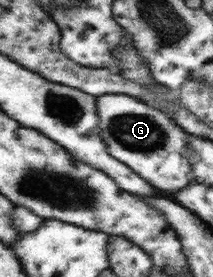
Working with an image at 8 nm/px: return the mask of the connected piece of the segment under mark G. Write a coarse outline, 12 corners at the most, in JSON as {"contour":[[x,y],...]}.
{"contour":[[129,94],[97,97],[107,150],[162,192],[196,183],[190,134]]}

